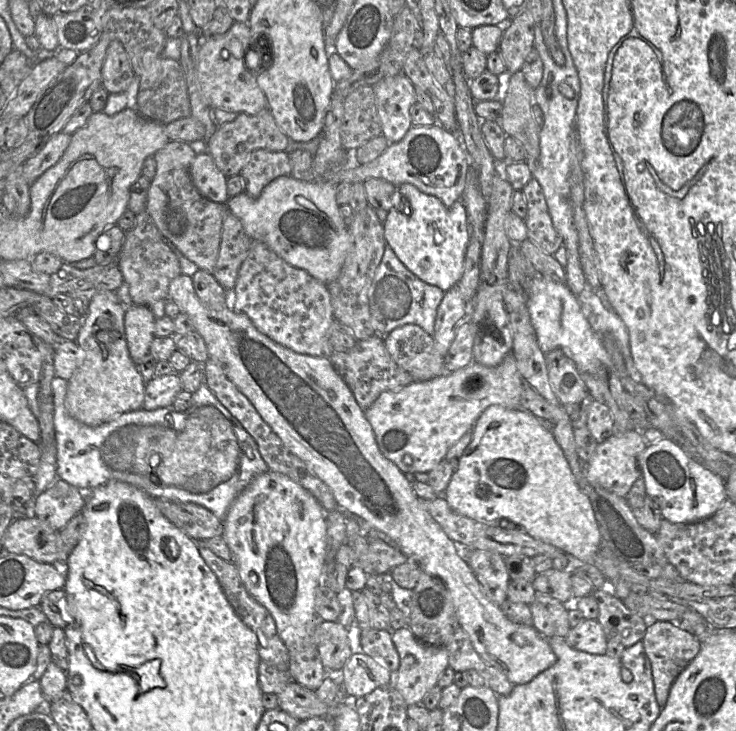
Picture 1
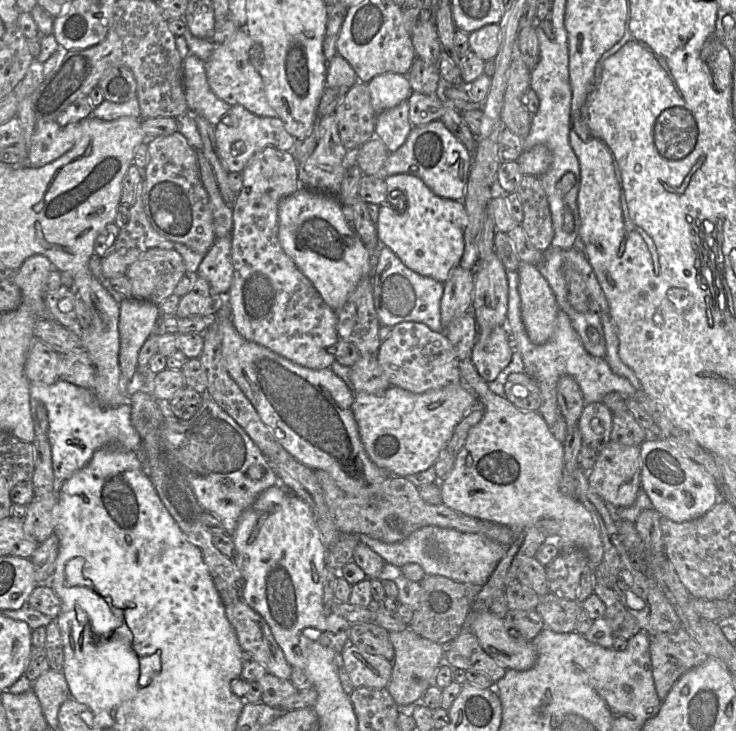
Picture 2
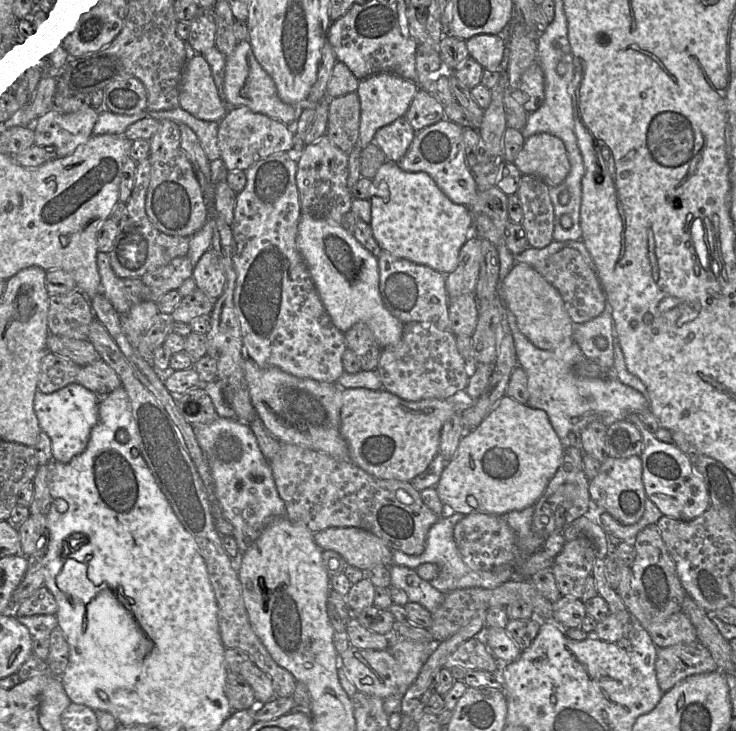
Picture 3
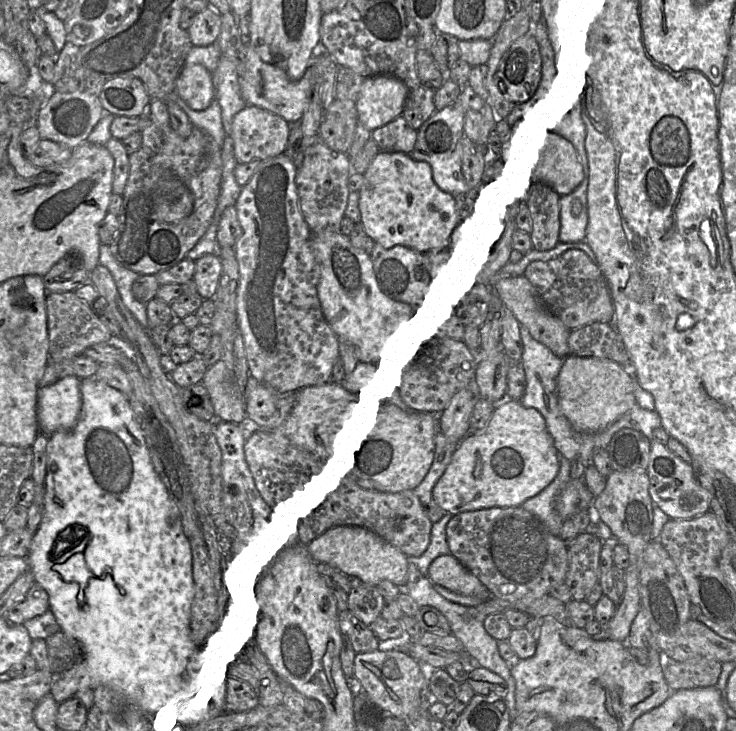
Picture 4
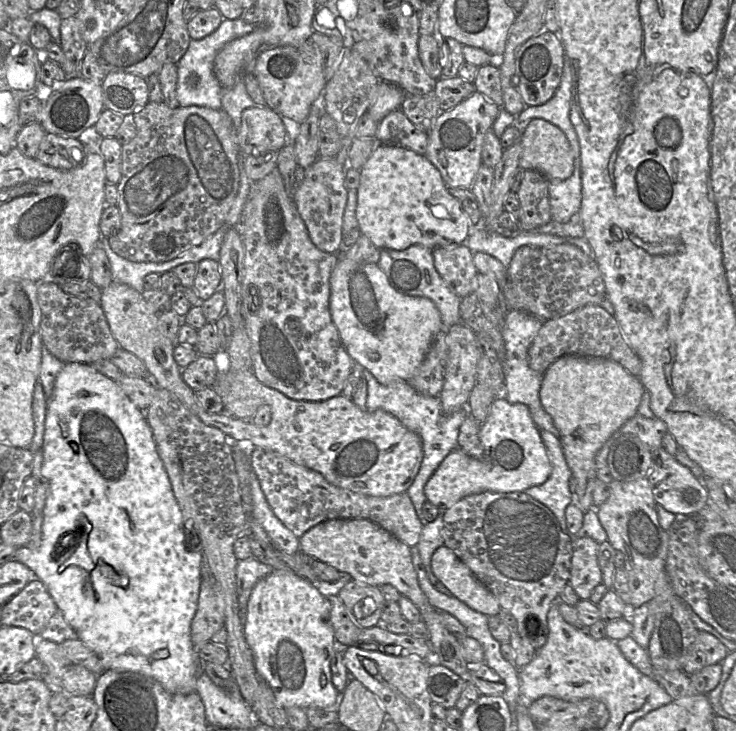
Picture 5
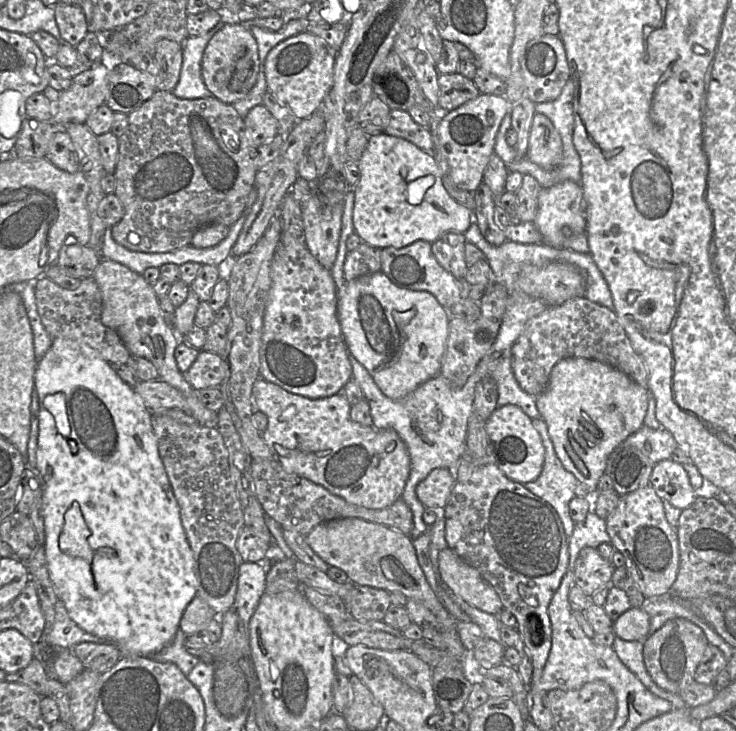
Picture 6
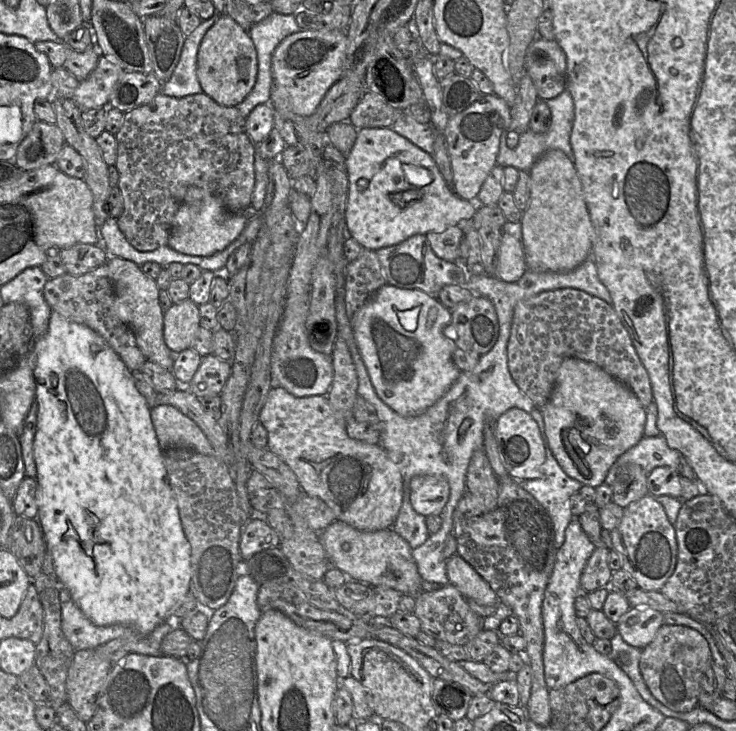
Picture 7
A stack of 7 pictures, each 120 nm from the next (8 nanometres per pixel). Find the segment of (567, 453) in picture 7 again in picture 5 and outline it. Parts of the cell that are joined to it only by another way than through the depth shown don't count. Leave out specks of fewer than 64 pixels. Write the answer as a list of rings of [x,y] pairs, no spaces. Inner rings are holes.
[[[564,355],[555,360],[544,373],[539,392],[540,402],[558,430],[565,460],[575,479],[575,503],[582,512],[594,508],[592,492],[598,480],[596,453],[626,421],[638,414],[643,393],[644,385],[638,376],[631,375],[619,363],[607,358]]]

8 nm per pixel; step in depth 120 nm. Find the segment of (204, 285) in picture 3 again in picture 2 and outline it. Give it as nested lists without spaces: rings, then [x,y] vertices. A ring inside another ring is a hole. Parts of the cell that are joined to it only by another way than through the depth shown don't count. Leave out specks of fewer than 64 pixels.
[[[232,235],[216,238],[196,273],[207,280],[214,291],[222,296],[228,294],[233,281],[231,246]]]

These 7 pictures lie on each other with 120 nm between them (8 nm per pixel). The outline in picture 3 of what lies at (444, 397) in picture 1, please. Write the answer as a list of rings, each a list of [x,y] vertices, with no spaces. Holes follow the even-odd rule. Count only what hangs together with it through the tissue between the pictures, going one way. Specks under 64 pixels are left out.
[[[352,388],[341,390],[340,432],[349,447],[349,459],[364,471],[380,479],[410,482],[424,472],[439,453],[440,433],[445,421],[460,411],[458,401],[452,399],[424,399],[406,401],[386,391]]]

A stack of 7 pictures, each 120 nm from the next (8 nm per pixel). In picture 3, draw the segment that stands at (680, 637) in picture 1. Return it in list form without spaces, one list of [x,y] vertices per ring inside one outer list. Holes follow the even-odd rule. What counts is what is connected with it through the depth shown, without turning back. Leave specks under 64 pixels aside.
[[[699,642],[657,647],[655,672],[663,693],[688,676],[718,670],[709,651]]]

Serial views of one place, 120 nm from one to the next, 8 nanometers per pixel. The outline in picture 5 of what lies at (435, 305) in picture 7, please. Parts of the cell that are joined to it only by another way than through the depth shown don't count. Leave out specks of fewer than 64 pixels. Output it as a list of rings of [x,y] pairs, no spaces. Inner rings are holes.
[[[341,257],[330,276],[330,313],[341,341],[355,363],[368,370],[381,384],[408,381],[418,370],[435,339],[444,331],[440,312],[426,297],[397,292],[377,264],[358,263]]]

